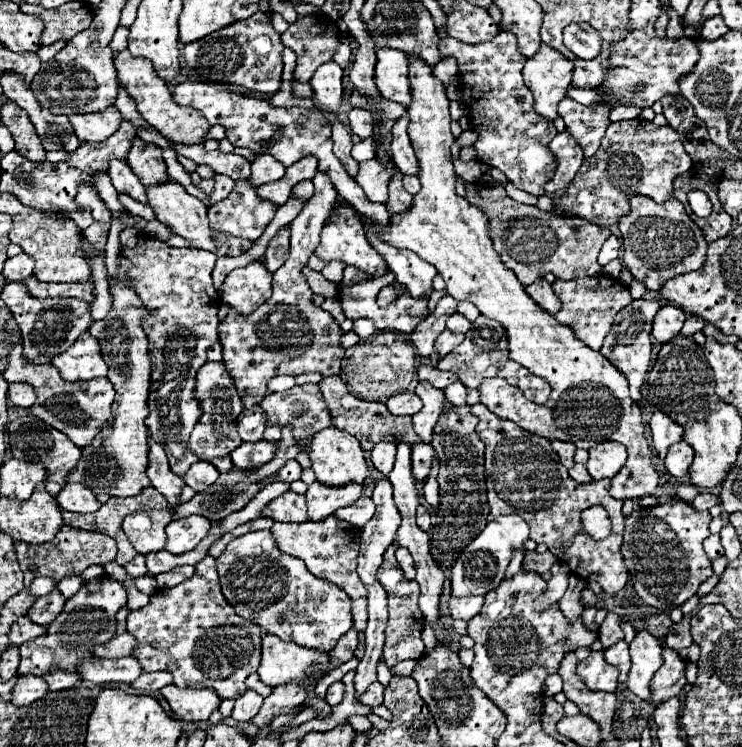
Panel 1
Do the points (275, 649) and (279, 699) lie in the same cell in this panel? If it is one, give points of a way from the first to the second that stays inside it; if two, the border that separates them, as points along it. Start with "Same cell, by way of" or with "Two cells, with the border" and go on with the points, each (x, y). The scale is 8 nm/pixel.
Two cells, with the border (272, 688), (294, 682), (304, 684), (307, 690), (307, 698), (303, 701), (303, 704), (300, 704), (300, 708)

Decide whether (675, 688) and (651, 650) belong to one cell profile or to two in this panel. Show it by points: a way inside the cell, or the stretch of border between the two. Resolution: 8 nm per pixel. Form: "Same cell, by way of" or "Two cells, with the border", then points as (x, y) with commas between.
Two cells, with the border (650, 703), (652, 695), (651, 681), (653, 680), (655, 673), (659, 670), (659, 667), (661, 667), (661, 665), (663, 664), (663, 643)

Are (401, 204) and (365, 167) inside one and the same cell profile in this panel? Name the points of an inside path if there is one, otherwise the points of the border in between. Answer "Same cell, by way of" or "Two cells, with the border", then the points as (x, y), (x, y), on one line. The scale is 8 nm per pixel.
Two cells, with the border (385, 204), (388, 201), (388, 186), (393, 174), (392, 167)

